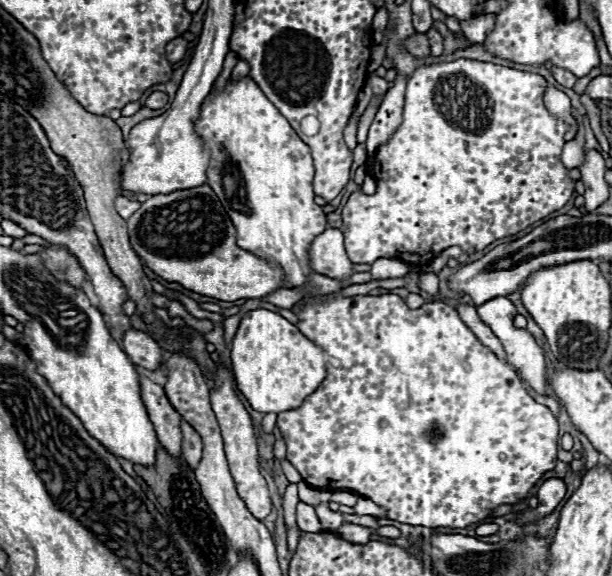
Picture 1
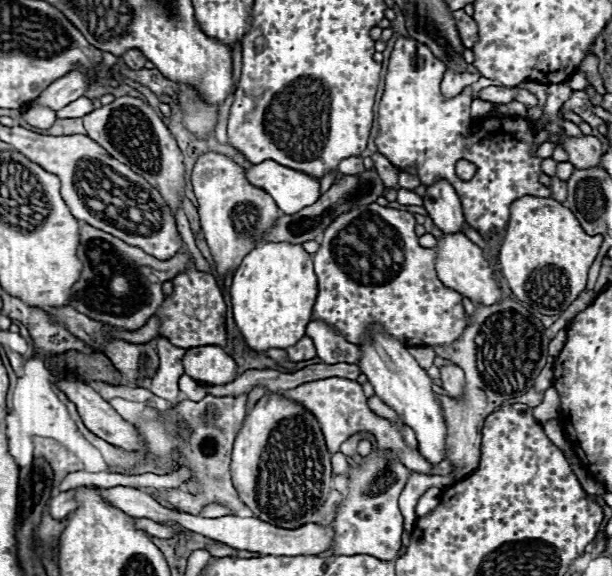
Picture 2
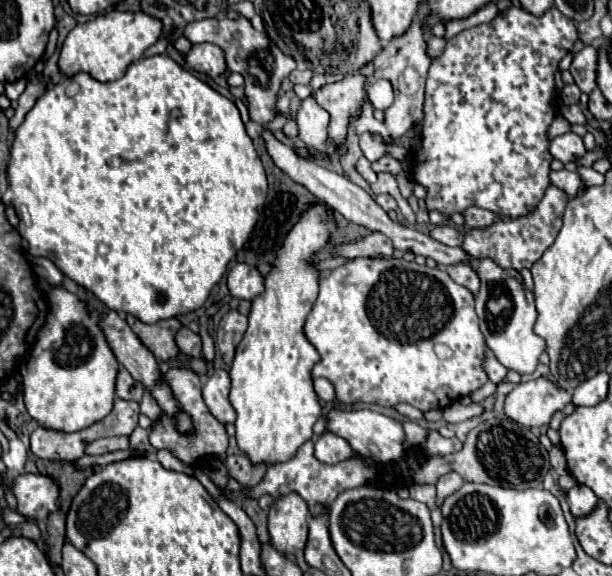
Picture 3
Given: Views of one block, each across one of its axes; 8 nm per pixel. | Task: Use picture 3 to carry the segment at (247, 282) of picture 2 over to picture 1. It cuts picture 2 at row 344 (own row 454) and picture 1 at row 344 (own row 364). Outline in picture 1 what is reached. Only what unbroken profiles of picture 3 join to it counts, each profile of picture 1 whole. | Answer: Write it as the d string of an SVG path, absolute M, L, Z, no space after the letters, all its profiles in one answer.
M258 308L242 316L232 338L232 372L238 390L258 412L294 410L324 380L324 352L284 316Z

